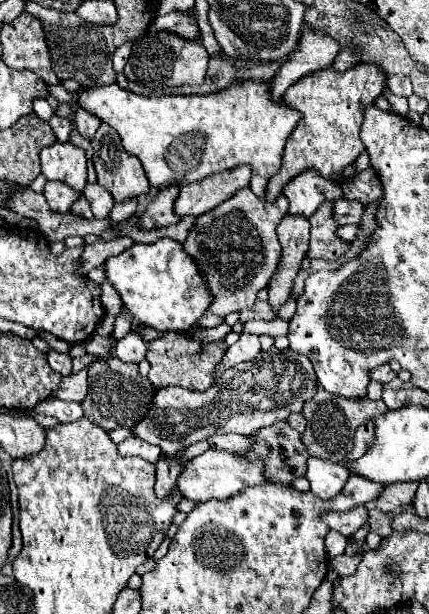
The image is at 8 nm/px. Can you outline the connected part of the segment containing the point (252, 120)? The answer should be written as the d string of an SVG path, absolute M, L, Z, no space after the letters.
M253 81L233 85L233 89L217 95L167 97L143 97L111 83L105 87L81 87L77 103L119 133L125 151L141 161L151 187L193 183L237 165L249 165L251 191L257 197L265 195L269 177L281 167L285 141L301 119L299 113L269 97L267 83L257 85Z

